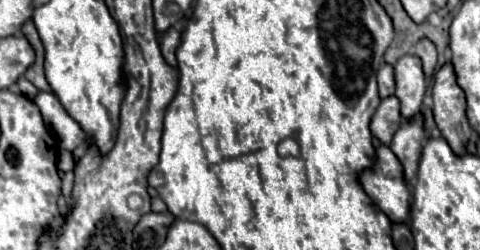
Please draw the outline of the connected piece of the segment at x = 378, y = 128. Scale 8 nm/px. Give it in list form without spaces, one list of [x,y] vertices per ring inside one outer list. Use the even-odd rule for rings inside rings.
[[[389,96],[389,98],[385,98],[381,104],[379,104],[379,108],[377,108],[377,112],[373,114],[373,118],[371,118],[371,134],[381,142],[381,144],[385,144],[385,146],[389,146],[391,144],[391,138],[393,138],[393,134],[399,130],[399,126],[401,126],[401,114],[399,114],[399,100],[395,98],[395,96]]]

